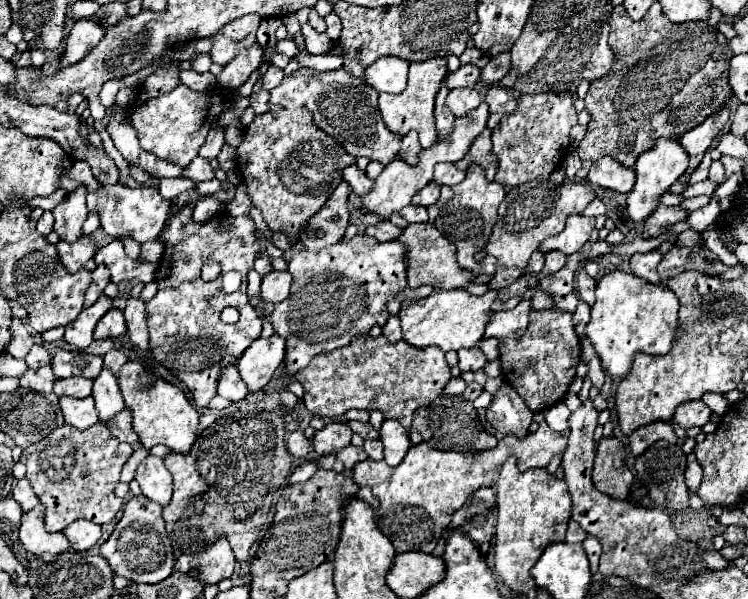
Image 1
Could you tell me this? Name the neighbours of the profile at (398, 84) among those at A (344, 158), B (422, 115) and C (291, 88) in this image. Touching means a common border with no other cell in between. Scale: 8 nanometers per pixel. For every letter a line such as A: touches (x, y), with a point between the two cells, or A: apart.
A: apart
B: touches (405, 86)
C: touches (371, 85)

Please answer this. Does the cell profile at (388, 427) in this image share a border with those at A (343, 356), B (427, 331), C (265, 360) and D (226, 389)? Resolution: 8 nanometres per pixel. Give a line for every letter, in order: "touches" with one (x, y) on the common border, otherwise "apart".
A: touches (399, 422)
B: apart
C: apart
D: apart

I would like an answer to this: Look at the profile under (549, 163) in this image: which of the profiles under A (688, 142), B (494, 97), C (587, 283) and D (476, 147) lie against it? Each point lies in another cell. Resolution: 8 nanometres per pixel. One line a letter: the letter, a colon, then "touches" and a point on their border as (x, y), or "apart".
A: apart
B: touches (507, 114)
C: apart
D: touches (494, 154)

